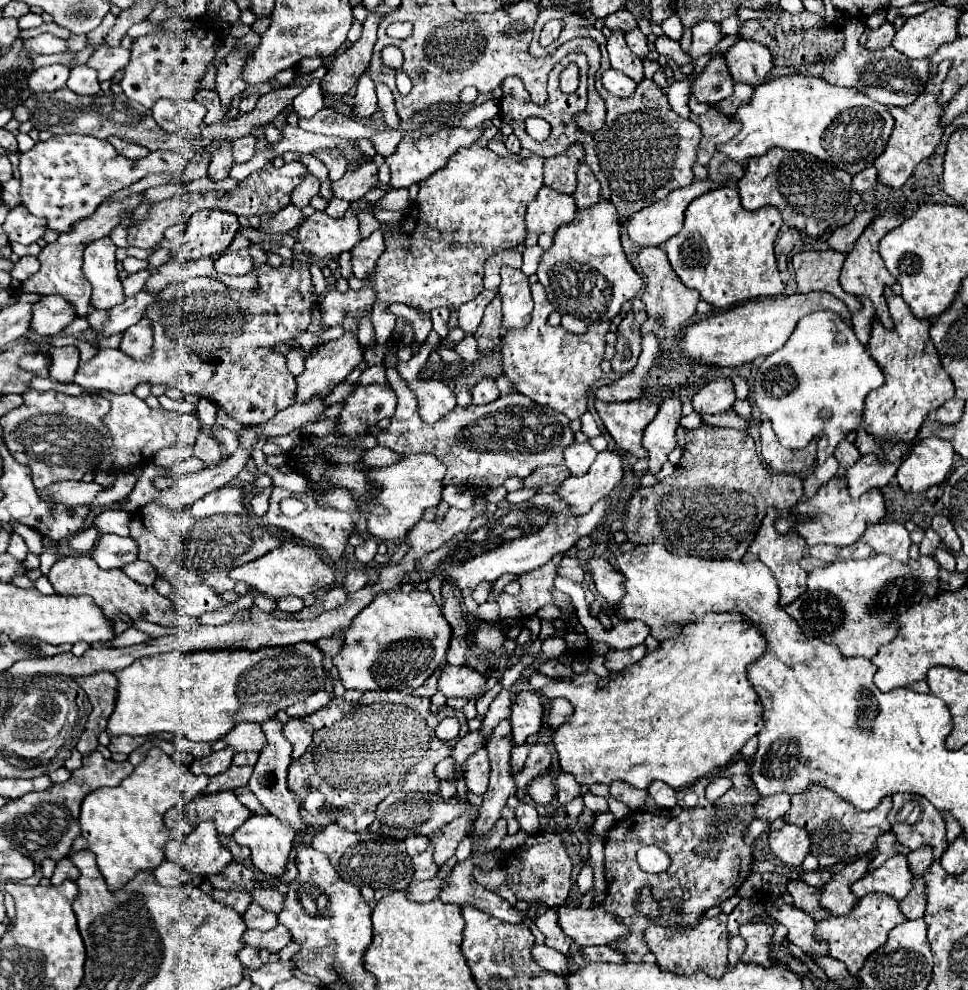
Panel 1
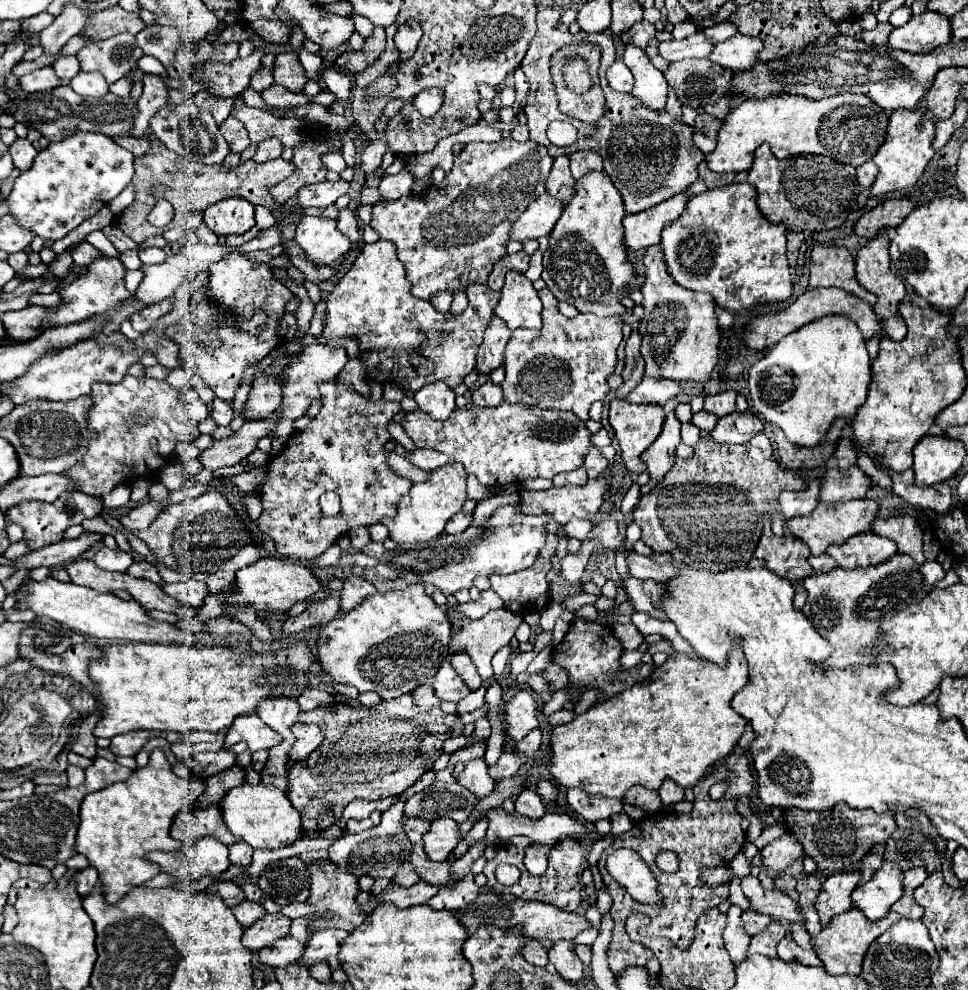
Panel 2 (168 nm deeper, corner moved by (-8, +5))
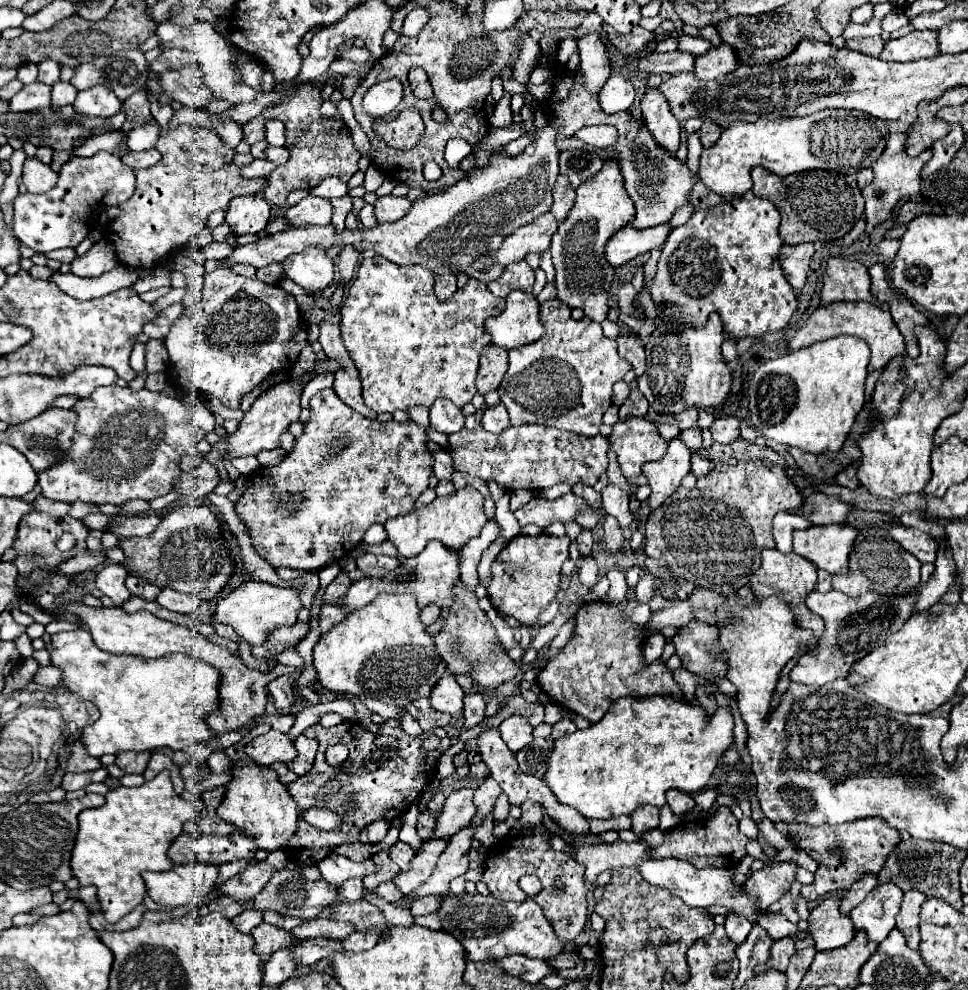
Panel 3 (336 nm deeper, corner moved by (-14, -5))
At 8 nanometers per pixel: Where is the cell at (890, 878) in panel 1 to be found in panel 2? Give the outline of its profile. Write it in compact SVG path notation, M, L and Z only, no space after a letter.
M883 862L883 866L875 872L869 882L853 890L853 906L857 906L865 914L865 918L869 918L869 922L885 918L889 908L903 894L901 878L903 874L895 862Z

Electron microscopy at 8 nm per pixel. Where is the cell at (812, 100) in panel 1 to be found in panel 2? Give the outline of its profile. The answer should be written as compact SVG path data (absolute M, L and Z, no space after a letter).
M795 94L743 100L725 116L717 134L717 148L705 154L705 162L709 170L717 174L745 172L751 168L755 148L767 142L779 160L799 154L821 154L857 168L885 142L887 124L889 118L885 110L873 106L869 98L859 94L837 94L823 100L809 100Z

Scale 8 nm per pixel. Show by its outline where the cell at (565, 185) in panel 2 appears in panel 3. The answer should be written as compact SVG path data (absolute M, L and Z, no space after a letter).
M559 174L557 182L553 186L553 206L551 206L553 216L559 222L563 222L565 216L567 216L567 212L573 208L573 204L575 204L575 190L567 182L567 176Z

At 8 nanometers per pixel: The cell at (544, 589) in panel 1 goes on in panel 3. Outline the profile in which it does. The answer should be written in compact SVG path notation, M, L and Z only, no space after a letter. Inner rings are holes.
M539 534L539 536L517 536L513 538L497 556L499 562L493 562L491 572L493 572L493 582L487 588L491 604L503 614L503 616L513 616L525 626L535 624L539 612L555 598L557 586L559 586L559 572L561 564L569 556L569 538L557 538L549 534ZM501 562L513 562L521 564L521 568L509 568L503 566Z

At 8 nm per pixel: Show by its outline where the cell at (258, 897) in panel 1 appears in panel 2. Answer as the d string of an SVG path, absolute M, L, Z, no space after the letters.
M293 902L293 904L289 904L289 906L285 906L283 910L281 910L281 914L283 916L287 916L287 918L299 918L299 916L309 916L309 914L313 914L315 910L313 910L313 906L311 904L297 904L297 902Z

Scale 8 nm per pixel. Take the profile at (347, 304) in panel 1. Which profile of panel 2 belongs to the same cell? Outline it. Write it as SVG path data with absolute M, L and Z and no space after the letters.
M379 240L365 244L345 276L327 296L327 326L325 340L353 338L359 344L359 358L367 380L377 384L395 384L417 392L425 384L437 380L455 388L473 372L477 348L483 342L483 332L491 322L493 306L501 293L487 284L469 284L469 306L461 314L437 312L431 302L411 294L411 282L405 276L405 266L393 254L393 244Z

